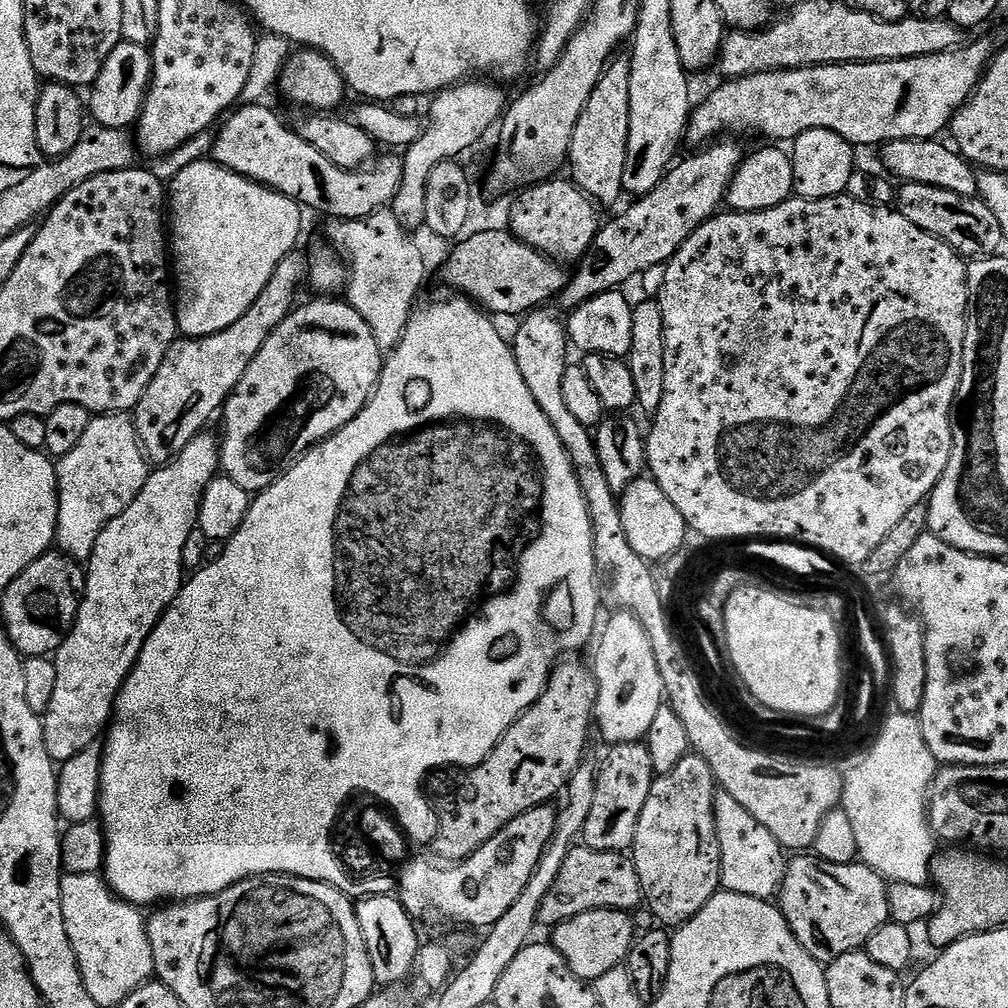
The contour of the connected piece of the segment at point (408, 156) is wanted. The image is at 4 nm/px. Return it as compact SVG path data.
M472 78L467 82L453 84L451 88L443 88L431 97L432 105L428 108L428 124L402 156L400 169L400 185L396 187L396 195L390 201L390 211L400 219L401 224L409 230L423 225L426 214L426 182L430 178L430 170L447 160L459 161L463 152L468 152L480 139L484 132L497 127L498 121L506 111L504 92L499 83L485 82L480 78Z

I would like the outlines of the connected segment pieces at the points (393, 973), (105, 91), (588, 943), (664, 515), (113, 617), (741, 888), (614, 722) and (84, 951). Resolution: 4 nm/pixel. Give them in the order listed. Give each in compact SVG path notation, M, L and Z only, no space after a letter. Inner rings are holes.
M373 894L363 897L356 904L356 917L358 918L358 926L362 930L362 938L368 947L370 954L370 962L374 966L374 974L376 975L377 985L392 986L395 980L404 980L413 975L414 969L417 967L420 949L422 947L422 939L416 933L417 921L404 908L404 904L395 895L379 896Z
M122 42L110 50L110 54L104 59L102 70L98 78L90 85L90 91L86 96L86 112L92 116L97 125L102 128L119 128L128 130L139 121L140 112L144 109L144 100L148 96L148 85L152 82L152 53L147 47L140 44L128 44Z
M590 910L586 914L578 914L566 922L555 925L551 929L550 943L558 950L558 954L562 954L562 958L578 979L594 982L602 978L606 970L614 970L627 961L632 941L638 935L638 928L632 925L632 918L626 912Z
M651 478L635 480L619 497L622 530L626 530L626 542L630 542L630 550L649 562L665 561L674 554L690 535L688 523L674 510L674 502L662 494L662 486L658 486Z
M208 435L196 436L176 455L175 460L157 467L130 506L110 521L94 542L94 550L86 561L84 594L80 597L76 621L54 653L58 679L54 682L50 706L42 716L44 745L53 761L66 761L88 744L97 743L99 736L96 735L100 731L101 735L113 719L116 694L132 672L152 627L180 592L184 547L198 524L200 497L220 468L220 445L217 437Z
M722 790L716 793L716 837L720 847L720 882L723 891L771 901L784 881L786 852L780 843L740 803Z
M616 610L611 613L608 625L599 633L596 644L596 664L594 675L596 678L596 711L594 724L600 727L600 736L605 745L639 744L647 737L651 724L660 708L665 707L666 697L662 674L658 674L658 662L654 658L654 646L650 646L650 638L642 626L642 622L634 613L627 610Z
M64 874L60 877L60 897L62 898L62 918L66 926L66 934L70 934L70 946L74 946L76 961L81 966L88 964L112 964L112 972L120 976L109 986L108 992L115 998L128 996L136 988L153 979L156 967L150 950L150 940L146 927L146 916L137 905L121 900L111 888L108 887L107 879L99 875L90 874Z

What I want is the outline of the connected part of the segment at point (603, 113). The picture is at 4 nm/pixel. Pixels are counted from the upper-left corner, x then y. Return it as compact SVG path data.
M616 58L604 69L600 81L594 86L578 124L574 126L574 134L570 142L567 163L572 164L571 179L586 195L601 205L612 204L619 196L625 195L622 186L622 170L626 166L626 150L628 149L628 134L630 130L630 66L628 60Z

